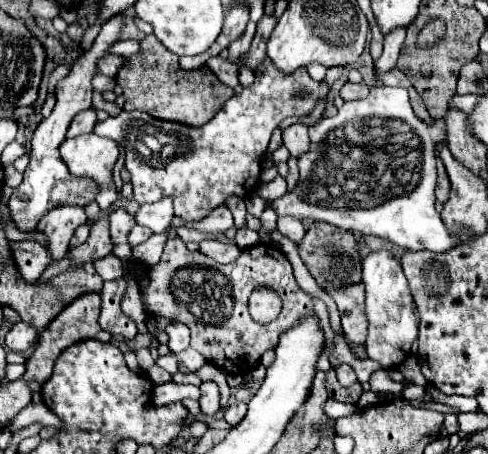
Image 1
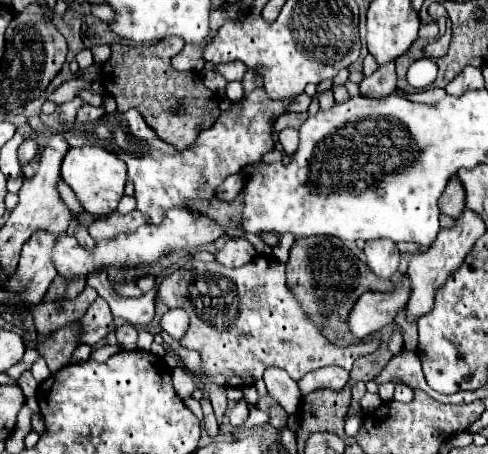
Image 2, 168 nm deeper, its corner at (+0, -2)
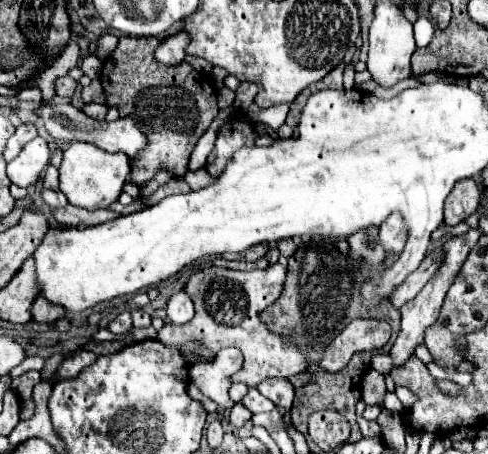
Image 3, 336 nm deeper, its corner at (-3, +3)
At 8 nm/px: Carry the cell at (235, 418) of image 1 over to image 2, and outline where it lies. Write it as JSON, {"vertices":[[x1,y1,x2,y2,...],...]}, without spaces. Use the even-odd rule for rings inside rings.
{"vertices":[[240,401,240,403,230,411,228,417,230,417,230,425,234,425,234,427,244,425,244,421,248,419,248,407,246,407,246,403]]}

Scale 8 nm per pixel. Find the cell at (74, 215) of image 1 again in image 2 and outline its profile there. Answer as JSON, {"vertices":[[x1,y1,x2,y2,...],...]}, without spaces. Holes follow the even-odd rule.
{"vertices":[[36,231,22,247,16,275,10,279,6,289,22,293,24,305,40,303,52,279,58,275,54,261,50,259,56,239,58,235,50,231]]}

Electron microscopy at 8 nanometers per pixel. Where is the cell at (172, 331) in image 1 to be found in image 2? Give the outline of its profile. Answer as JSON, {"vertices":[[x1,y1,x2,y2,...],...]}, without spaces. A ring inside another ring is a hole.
{"vertices":[[170,309,170,311,164,313,160,323,162,323,162,329,166,333,170,333,176,341,180,341,182,335,186,333,186,329,188,329,188,315,182,309]]}

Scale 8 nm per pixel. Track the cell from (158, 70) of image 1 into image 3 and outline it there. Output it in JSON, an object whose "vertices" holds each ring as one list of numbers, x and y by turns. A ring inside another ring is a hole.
{"vertices":[[153,36,119,38,115,52,103,62,99,76,107,106,115,106,123,118,133,118,137,126,141,126,141,132,147,136,147,146,133,160,129,178,129,182,139,188,153,180,153,176,161,170,169,172,175,178,183,178,191,150,219,112,215,88,205,74,193,70,185,62,177,66,165,66,155,60,153,52,159,42,161,40]]}

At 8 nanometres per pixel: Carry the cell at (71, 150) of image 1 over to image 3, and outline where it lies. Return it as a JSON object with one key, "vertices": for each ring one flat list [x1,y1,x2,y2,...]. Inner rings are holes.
{"vertices":[[73,142,63,152,63,162,59,166,59,190,73,206,81,206,87,210,109,208,119,198,129,172,131,164,123,152,111,154,87,142]]}

